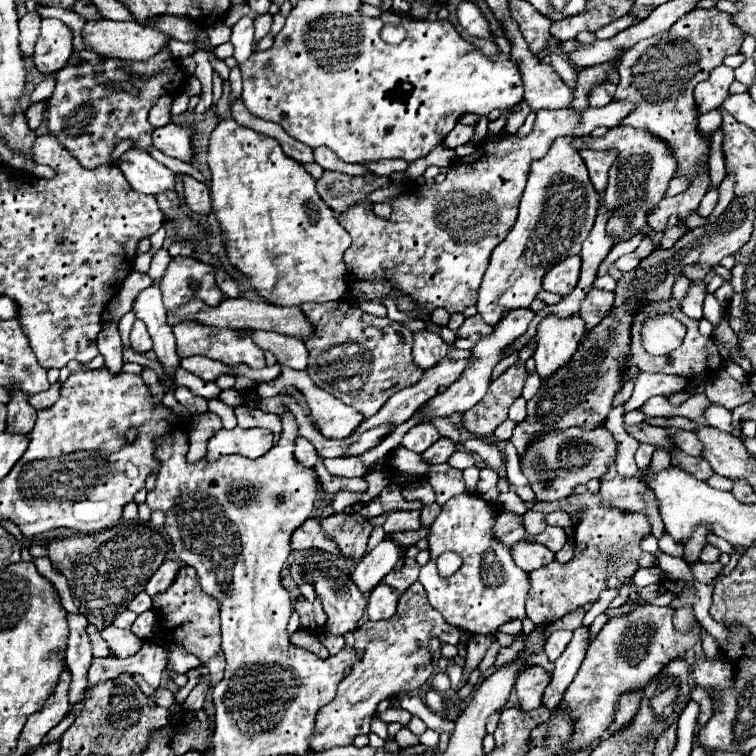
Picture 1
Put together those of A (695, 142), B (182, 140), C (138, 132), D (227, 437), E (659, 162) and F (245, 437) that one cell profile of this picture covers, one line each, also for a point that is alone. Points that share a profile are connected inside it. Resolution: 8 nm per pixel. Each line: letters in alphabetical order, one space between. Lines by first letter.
A
B
C
D F
E

